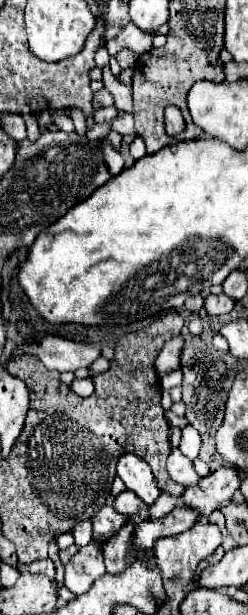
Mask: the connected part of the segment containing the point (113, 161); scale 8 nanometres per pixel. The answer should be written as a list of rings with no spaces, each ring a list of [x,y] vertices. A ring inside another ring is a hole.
[[[106,149],[106,151],[104,151],[104,155],[106,155],[108,171],[110,171],[112,175],[118,175],[118,173],[124,169],[124,159],[122,159],[122,155],[120,155],[120,153],[116,153],[114,149]]]

